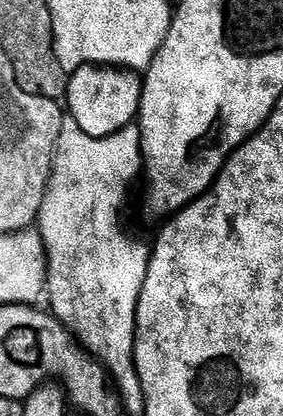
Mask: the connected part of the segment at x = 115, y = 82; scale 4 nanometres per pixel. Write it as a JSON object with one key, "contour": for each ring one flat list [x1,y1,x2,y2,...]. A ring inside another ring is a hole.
{"contour":[[84,66,69,74,68,113,92,138,106,138,134,125,141,109,143,82,134,71,116,66]]}

